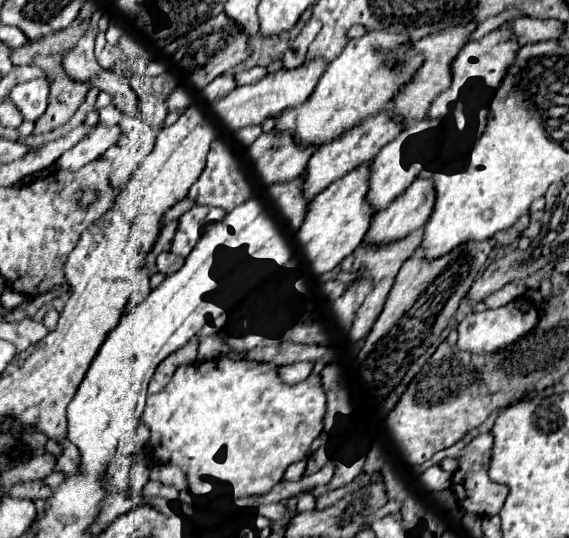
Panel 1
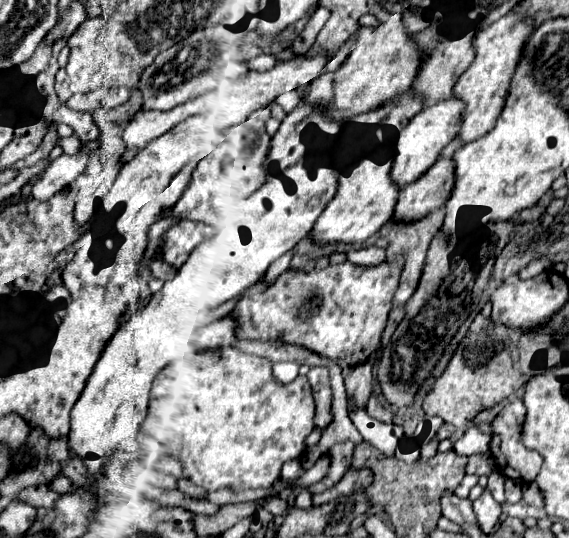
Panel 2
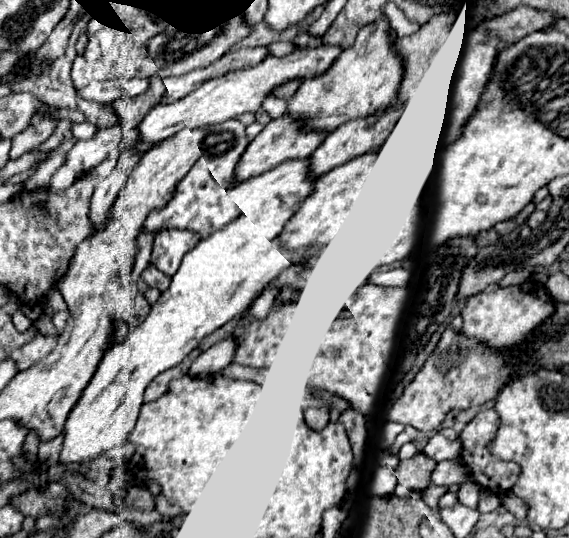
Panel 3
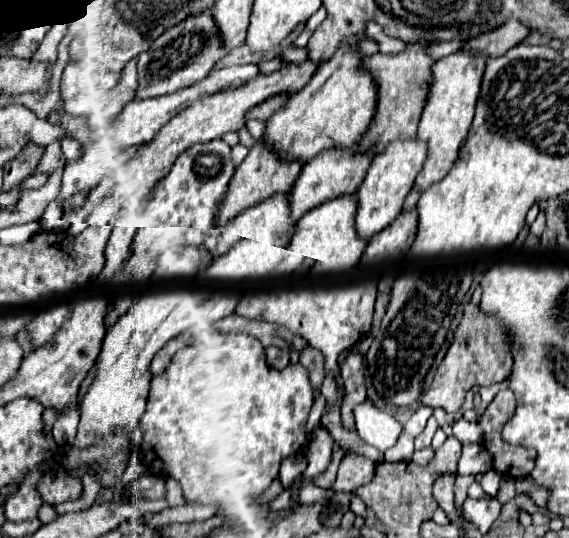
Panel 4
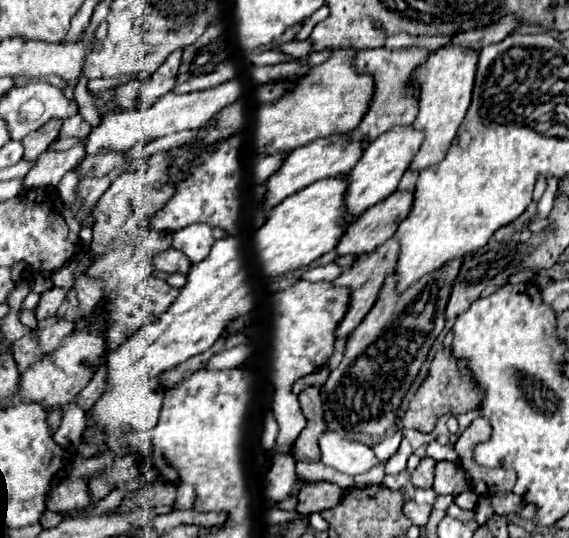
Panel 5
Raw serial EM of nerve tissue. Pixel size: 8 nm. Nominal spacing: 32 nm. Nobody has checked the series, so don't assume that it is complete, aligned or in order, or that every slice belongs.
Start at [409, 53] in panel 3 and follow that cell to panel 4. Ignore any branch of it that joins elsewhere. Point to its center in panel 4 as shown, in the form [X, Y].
[403, 82]

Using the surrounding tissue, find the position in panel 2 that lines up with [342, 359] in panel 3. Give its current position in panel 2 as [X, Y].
[313, 315]

